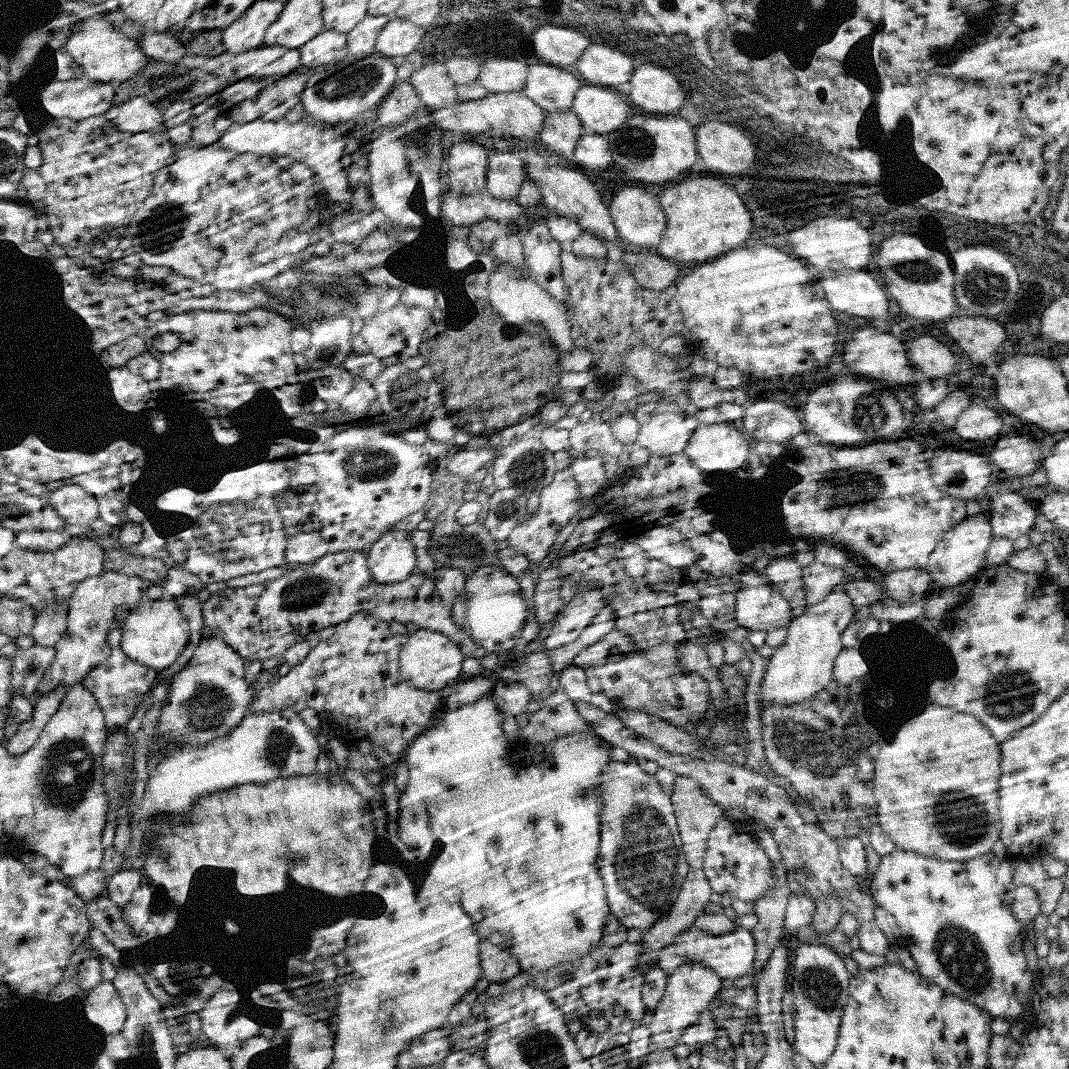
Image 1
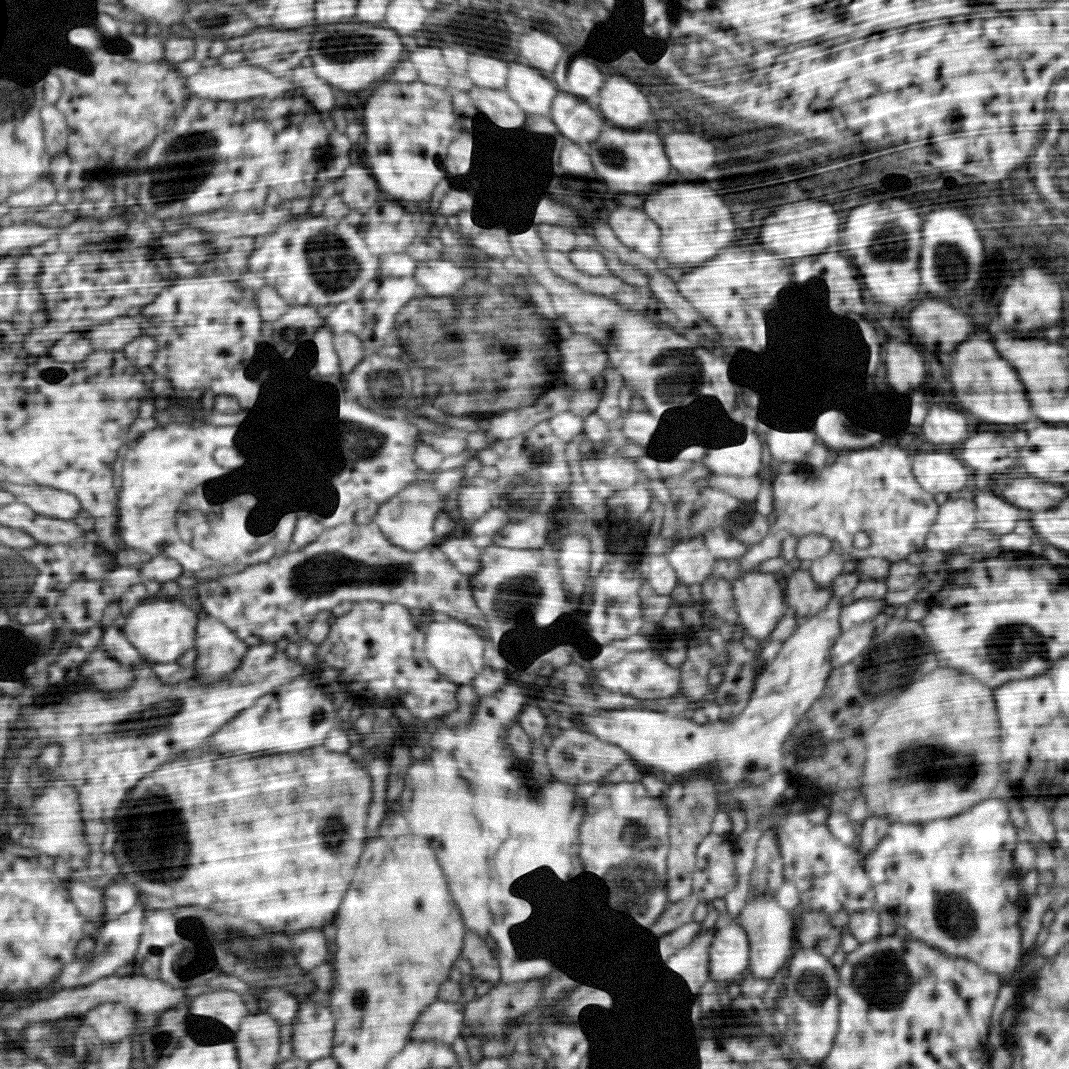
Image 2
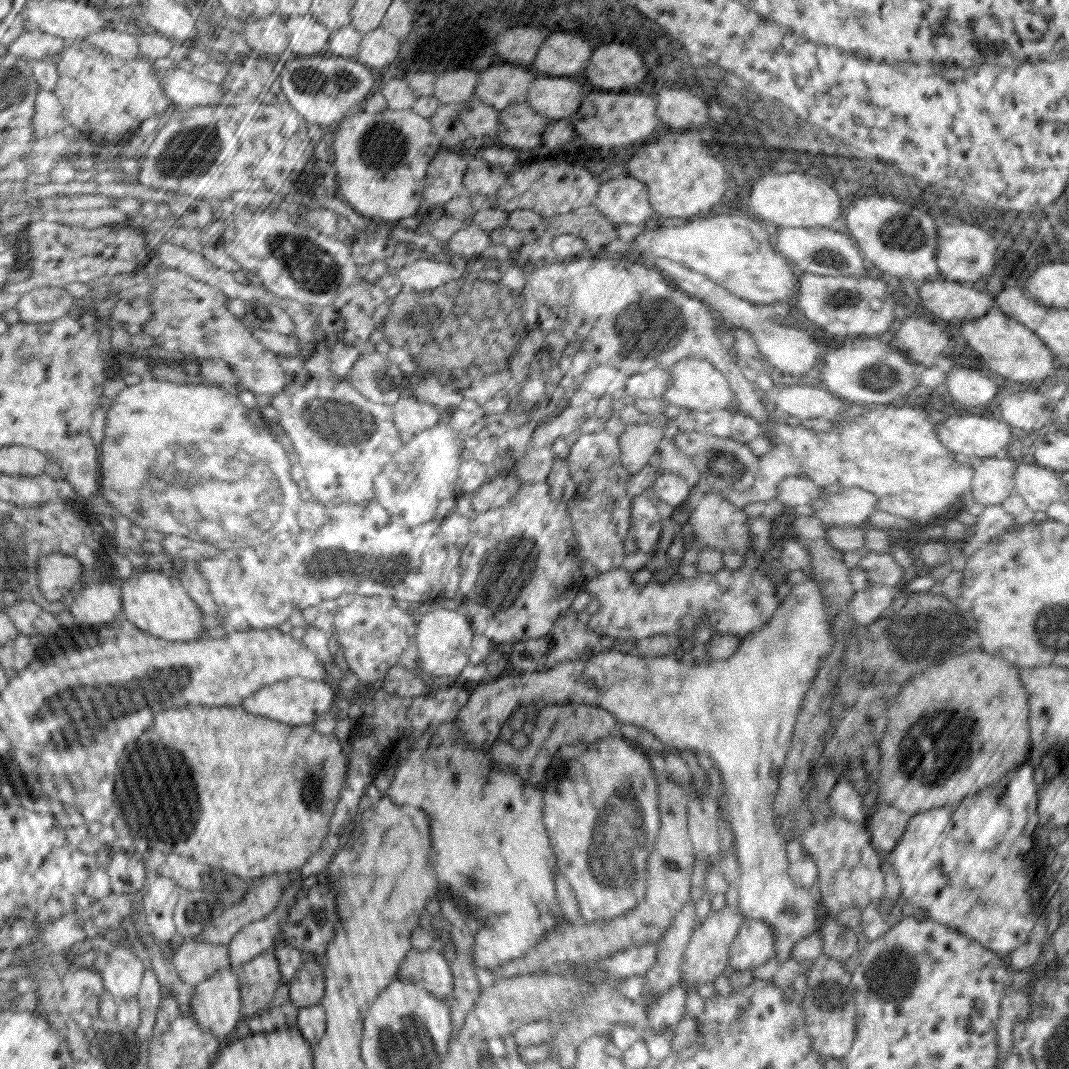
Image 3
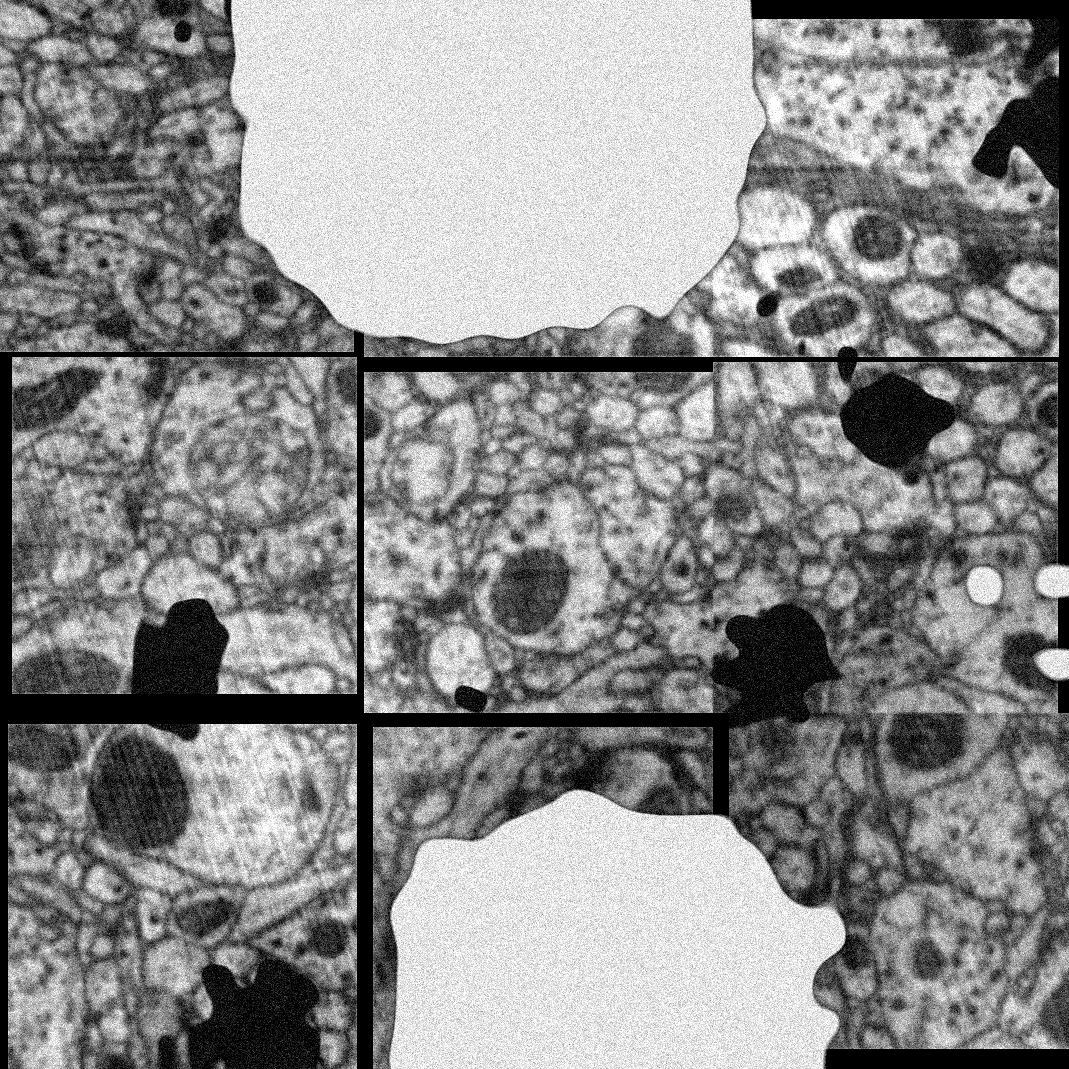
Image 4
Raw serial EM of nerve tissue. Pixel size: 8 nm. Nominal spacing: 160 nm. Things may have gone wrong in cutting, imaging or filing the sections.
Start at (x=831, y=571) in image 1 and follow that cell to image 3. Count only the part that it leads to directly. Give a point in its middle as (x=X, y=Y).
(x=848, y=510)

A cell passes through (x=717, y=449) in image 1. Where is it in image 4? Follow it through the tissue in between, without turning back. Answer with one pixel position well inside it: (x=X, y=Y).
(x=710, y=414)

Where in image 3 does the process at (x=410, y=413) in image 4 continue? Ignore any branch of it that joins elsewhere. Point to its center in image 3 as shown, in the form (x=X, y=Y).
(x=412, y=416)

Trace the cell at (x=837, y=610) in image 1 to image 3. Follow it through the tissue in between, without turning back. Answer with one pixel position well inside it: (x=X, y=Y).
(x=742, y=709)

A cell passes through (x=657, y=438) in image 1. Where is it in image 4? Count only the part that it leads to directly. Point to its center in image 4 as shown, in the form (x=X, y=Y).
(x=657, y=423)

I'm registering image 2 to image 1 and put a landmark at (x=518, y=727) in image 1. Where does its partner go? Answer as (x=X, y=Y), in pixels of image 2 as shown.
(x=539, y=747)

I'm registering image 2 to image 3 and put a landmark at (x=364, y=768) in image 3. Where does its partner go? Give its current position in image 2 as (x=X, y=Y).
(x=373, y=779)

